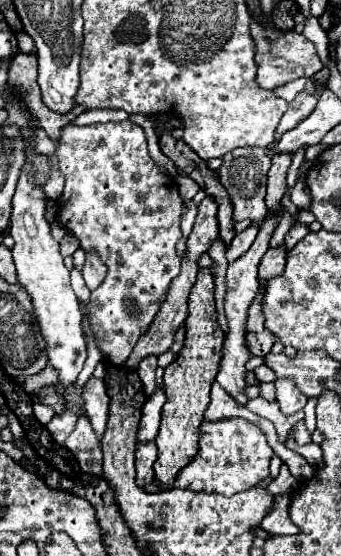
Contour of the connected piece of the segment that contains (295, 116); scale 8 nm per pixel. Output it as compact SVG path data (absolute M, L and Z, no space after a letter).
M306 91L298 93L296 99L290 103L288 111L284 113L284 117L282 117L280 123L278 123L278 129L276 129L276 133L274 133L274 143L276 143L286 131L294 129L306 115L310 115L310 113L314 111L314 107L316 107L316 101L318 101L316 93L306 93Z

